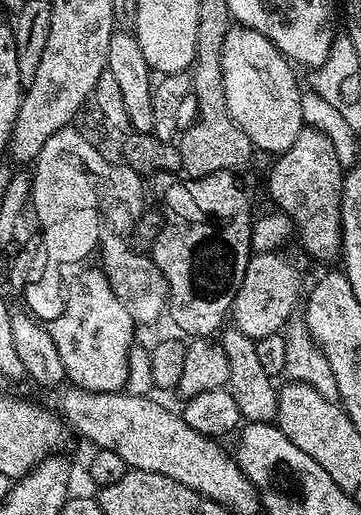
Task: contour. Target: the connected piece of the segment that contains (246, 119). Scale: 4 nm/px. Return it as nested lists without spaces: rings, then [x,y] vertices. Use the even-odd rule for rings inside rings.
[[[232,25],[227,31],[221,53],[227,111],[251,144],[271,155],[289,149],[304,128],[300,110],[302,89],[293,70],[286,56],[262,33],[241,25]]]

